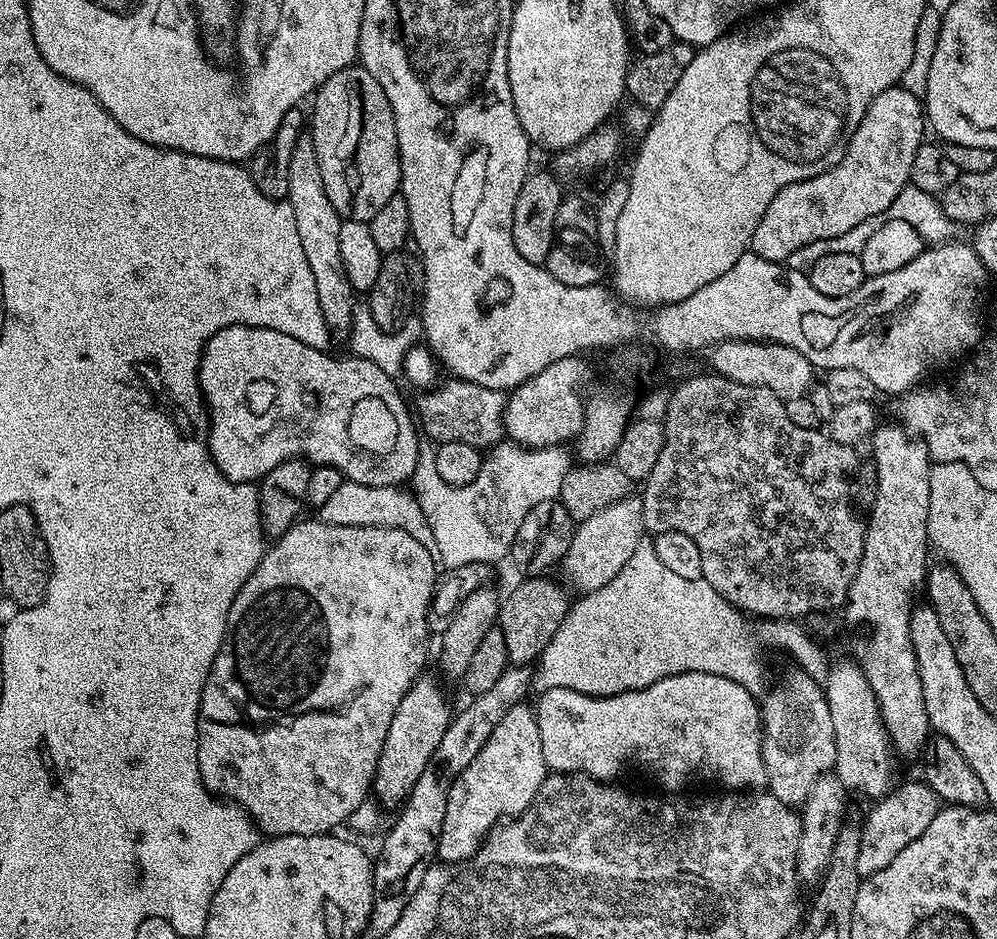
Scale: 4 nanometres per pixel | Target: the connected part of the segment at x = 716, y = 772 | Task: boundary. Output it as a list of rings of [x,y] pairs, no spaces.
[[[683,672],[674,674],[670,678],[662,678],[645,688],[639,688],[634,692],[623,692],[613,696],[587,696],[581,692],[575,692],[569,688],[545,688],[539,693],[540,701],[534,704],[536,713],[536,725],[538,734],[542,742],[542,758],[547,762],[552,772],[562,772],[565,774],[579,774],[591,776],[592,779],[601,782],[612,782],[624,772],[627,764],[633,764],[636,768],[641,768],[644,772],[649,772],[652,776],[657,776],[660,780],[665,780],[668,784],[680,784],[691,772],[697,772],[700,776],[705,776],[708,780],[717,780],[724,790],[756,790],[765,783],[764,763],[762,762],[762,742],[760,737],[762,729],[760,726],[760,704],[753,693],[748,692],[738,682],[730,682],[730,678],[722,678],[718,674],[702,674],[701,672]]]

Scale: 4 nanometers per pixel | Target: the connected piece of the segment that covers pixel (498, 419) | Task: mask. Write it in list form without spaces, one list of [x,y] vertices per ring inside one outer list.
[[[449,379],[444,388],[425,391],[418,404],[418,422],[423,435],[435,445],[446,442],[465,442],[481,450],[495,447],[504,436],[504,412],[507,395],[492,387]]]

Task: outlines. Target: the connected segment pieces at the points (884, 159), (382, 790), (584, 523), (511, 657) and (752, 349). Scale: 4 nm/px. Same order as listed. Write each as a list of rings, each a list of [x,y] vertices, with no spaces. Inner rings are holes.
[[[903,86],[882,90],[882,94],[870,102],[866,114],[862,114],[862,122],[858,122],[846,154],[835,166],[814,178],[794,182],[774,194],[774,202],[766,206],[766,214],[762,214],[758,227],[754,229],[751,252],[767,260],[784,262],[790,254],[794,254],[794,250],[802,250],[802,246],[823,240],[836,240],[854,230],[854,226],[862,226],[866,218],[883,217],[890,202],[898,198],[901,190],[909,187],[910,166],[914,166],[914,154],[918,154],[921,144],[925,143],[924,132],[926,113],[921,97],[910,94],[910,90]]]
[[[422,674],[417,678],[402,698],[402,702],[398,702],[398,710],[394,710],[390,730],[386,730],[386,742],[382,742],[382,754],[378,758],[372,792],[385,809],[395,809],[407,800],[414,790],[414,782],[422,778],[422,770],[426,770],[434,750],[438,750],[438,742],[442,742],[442,734],[446,734],[454,715],[453,709],[448,709],[443,686],[428,675]]]
[[[633,494],[598,510],[590,518],[579,521],[575,525],[570,542],[570,550],[566,550],[562,561],[564,576],[577,588],[577,593],[593,592],[630,562],[630,554],[638,550],[638,546],[645,539],[646,529],[642,518],[642,502],[640,496]]]
[[[544,576],[521,579],[521,584],[509,596],[503,597],[498,626],[502,630],[502,638],[506,638],[509,665],[532,664],[539,661],[540,654],[546,650],[558,626],[562,626],[566,618],[570,599],[568,600],[567,594],[554,581],[548,579]]]
[[[724,340],[715,345],[711,352],[711,371],[715,375],[742,382],[746,386],[766,386],[766,390],[774,390],[774,394],[778,394],[778,398],[783,401],[805,395],[808,387],[814,382],[814,369],[810,361],[802,358],[798,350],[781,344],[754,340]]]

